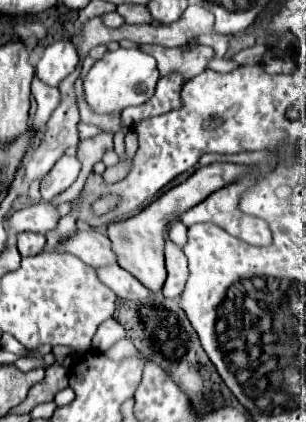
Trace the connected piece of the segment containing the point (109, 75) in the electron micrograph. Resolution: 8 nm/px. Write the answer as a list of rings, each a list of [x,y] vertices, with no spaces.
[[[119,47],[115,51],[107,51],[89,69],[87,77],[83,79],[85,99],[93,107],[93,111],[97,111],[97,113],[123,111],[129,105],[145,103],[153,95],[157,79],[159,79],[159,71],[157,71],[157,63],[151,55],[143,53],[141,49],[123,49],[123,47]]]

